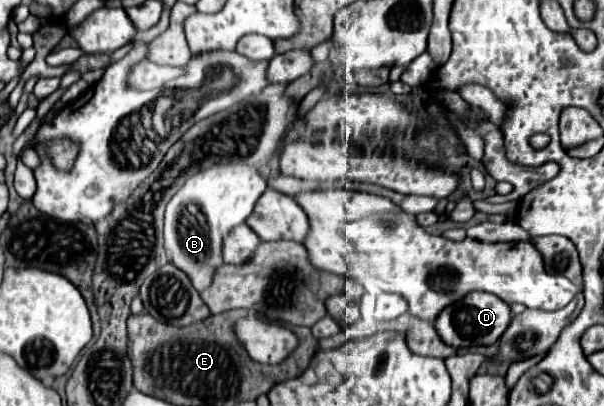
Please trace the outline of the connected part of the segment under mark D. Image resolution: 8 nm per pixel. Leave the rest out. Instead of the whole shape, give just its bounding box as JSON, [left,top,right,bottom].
[436,291,512,349]

